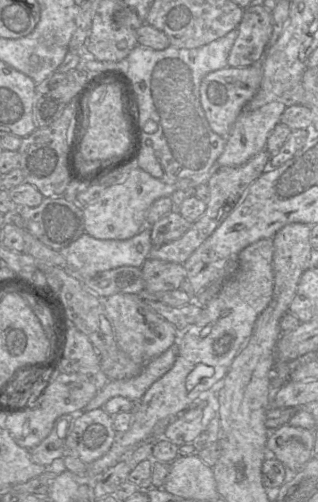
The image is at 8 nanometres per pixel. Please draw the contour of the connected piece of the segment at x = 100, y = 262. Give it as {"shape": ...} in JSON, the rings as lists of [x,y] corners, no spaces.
{"shape":[[[145,226],[137,235],[126,240],[96,239],[84,233],[59,252],[67,261],[67,268],[63,269],[68,269],[78,278],[85,278],[121,266],[141,268],[152,246],[150,226]]]}

